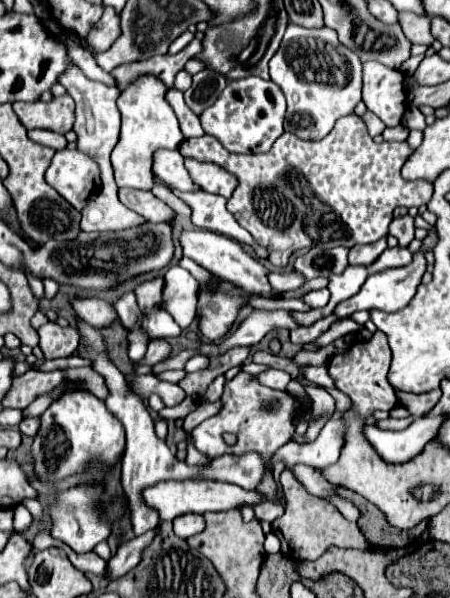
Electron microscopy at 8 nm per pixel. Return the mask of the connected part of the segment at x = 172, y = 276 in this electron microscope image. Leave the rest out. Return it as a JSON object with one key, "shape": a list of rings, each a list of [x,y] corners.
{"shape":[[[172,265],[164,277],[164,299],[162,307],[170,311],[182,330],[188,329],[198,307],[200,285],[198,281],[180,265]]]}

